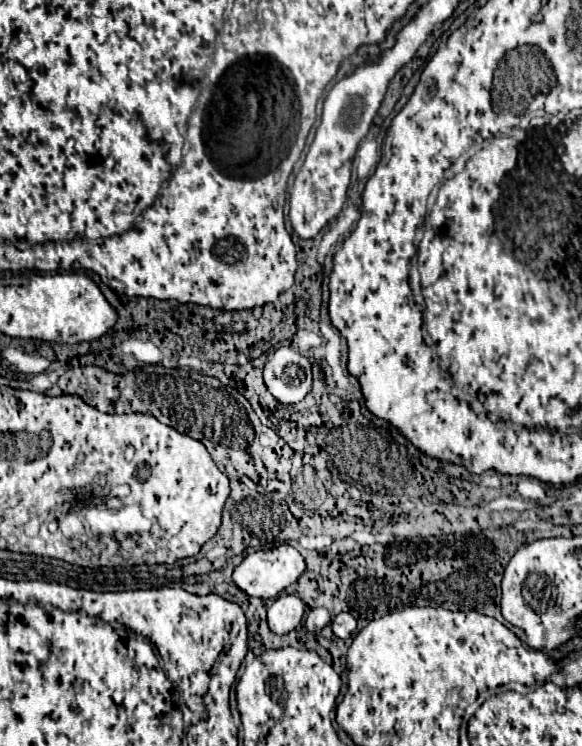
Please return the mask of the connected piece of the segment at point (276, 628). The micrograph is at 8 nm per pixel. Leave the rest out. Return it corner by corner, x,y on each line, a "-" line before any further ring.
278,596
268,608
268,626
274,634
288,634
300,624
302,614
304,604
298,596

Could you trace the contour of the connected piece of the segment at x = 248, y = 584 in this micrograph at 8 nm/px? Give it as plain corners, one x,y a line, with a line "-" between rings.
280,544
270,550
258,550
254,554
248,554
234,570
234,582
248,596
266,600
266,598
276,598
284,588
294,584
302,576
304,570
306,570
306,562
302,554
290,544

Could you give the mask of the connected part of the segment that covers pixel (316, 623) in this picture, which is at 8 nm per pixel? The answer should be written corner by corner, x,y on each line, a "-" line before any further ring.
314,608
306,618
306,628
310,632
320,632
330,622
330,612
326,608

